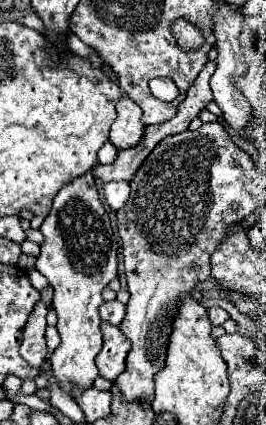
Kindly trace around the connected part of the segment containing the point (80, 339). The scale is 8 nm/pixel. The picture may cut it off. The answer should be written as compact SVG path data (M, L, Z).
M91 173L73 179L61 187L53 199L53 207L41 225L45 243L35 261L35 269L53 285L53 309L57 313L57 331L61 337L59 347L49 355L53 377L59 387L71 395L73 389L93 387L99 375L95 357L101 351L101 317L99 305L103 303L101 291L117 277L117 241L111 229L109 215L105 213L95 179Z

